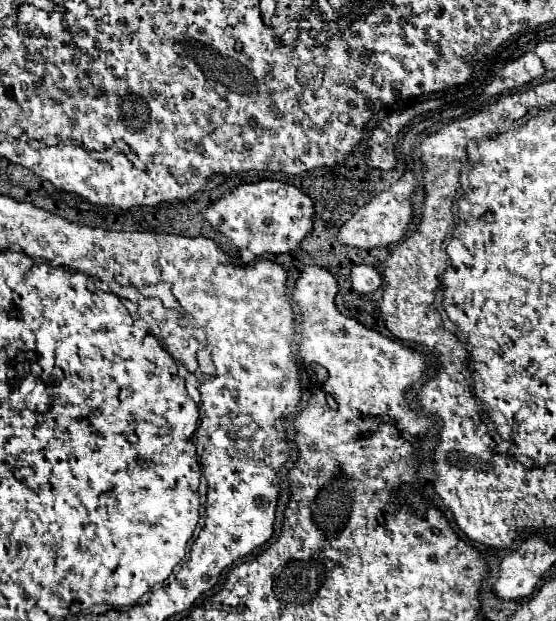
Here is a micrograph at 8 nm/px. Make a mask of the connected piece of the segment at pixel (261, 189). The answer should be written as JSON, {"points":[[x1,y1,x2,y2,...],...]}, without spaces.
{"points":[[261,181,249,183,233,189,217,203,203,211,205,219,229,241,233,241,241,253,243,263,251,263,255,257,267,253,287,253,297,251,301,241,313,231,313,201,301,193,297,187,281,181]]}

